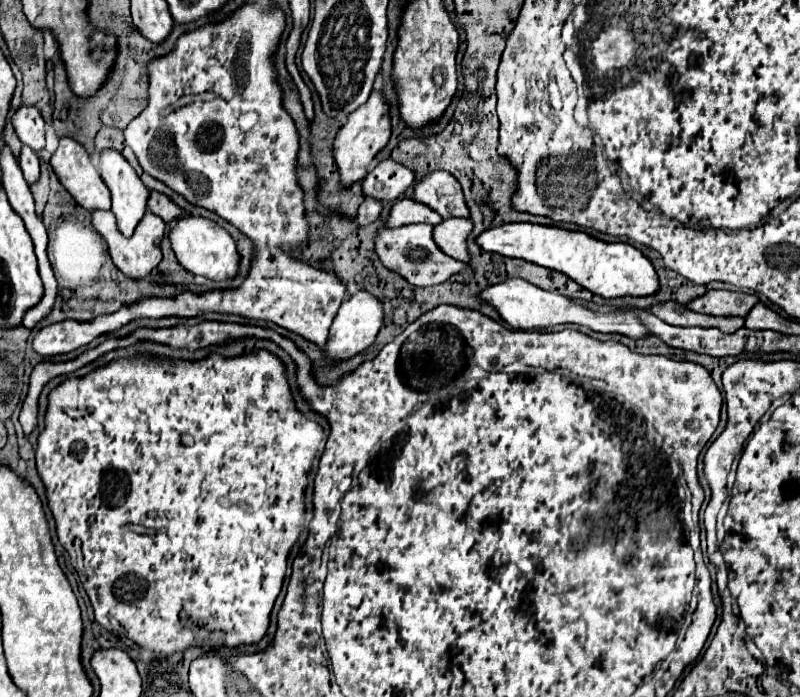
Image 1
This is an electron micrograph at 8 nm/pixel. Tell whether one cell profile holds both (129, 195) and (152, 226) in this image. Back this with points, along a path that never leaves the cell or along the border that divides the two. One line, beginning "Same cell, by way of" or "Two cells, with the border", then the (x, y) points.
Two cells, with the border (111, 209), (112, 213), (116, 216), (119, 234), (127, 238), (132, 237), (136, 227), (149, 210)

